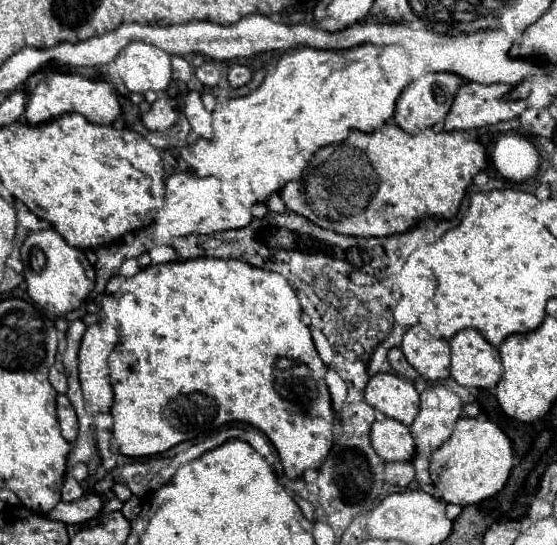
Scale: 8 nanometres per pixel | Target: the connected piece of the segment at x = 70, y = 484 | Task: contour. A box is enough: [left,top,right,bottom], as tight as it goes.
[61,478,83,502]

